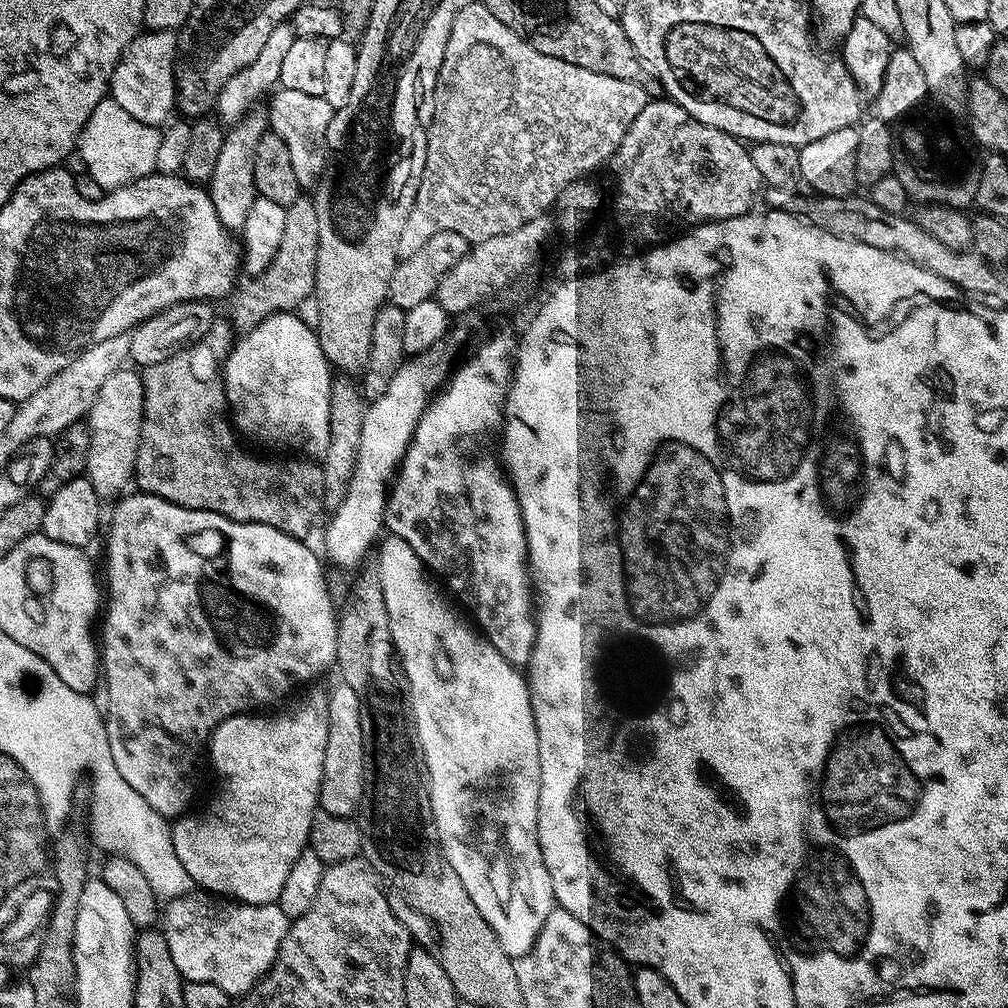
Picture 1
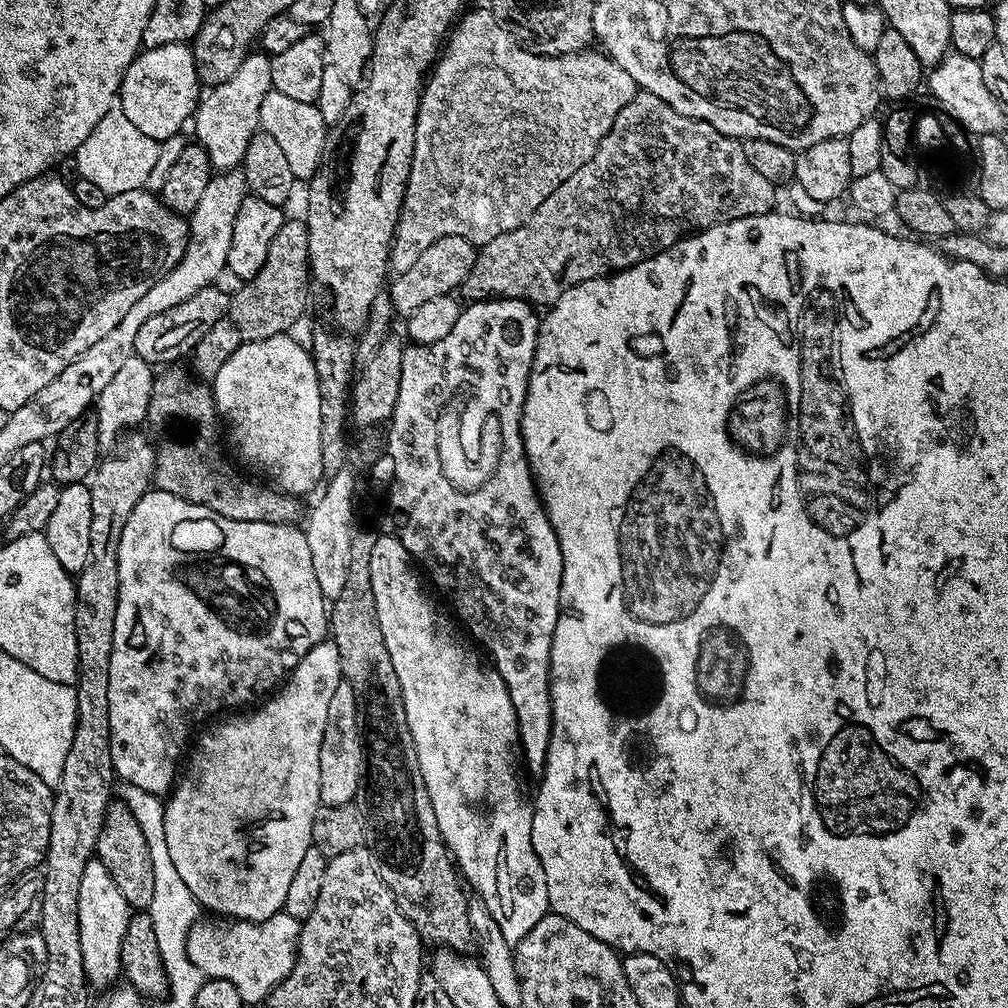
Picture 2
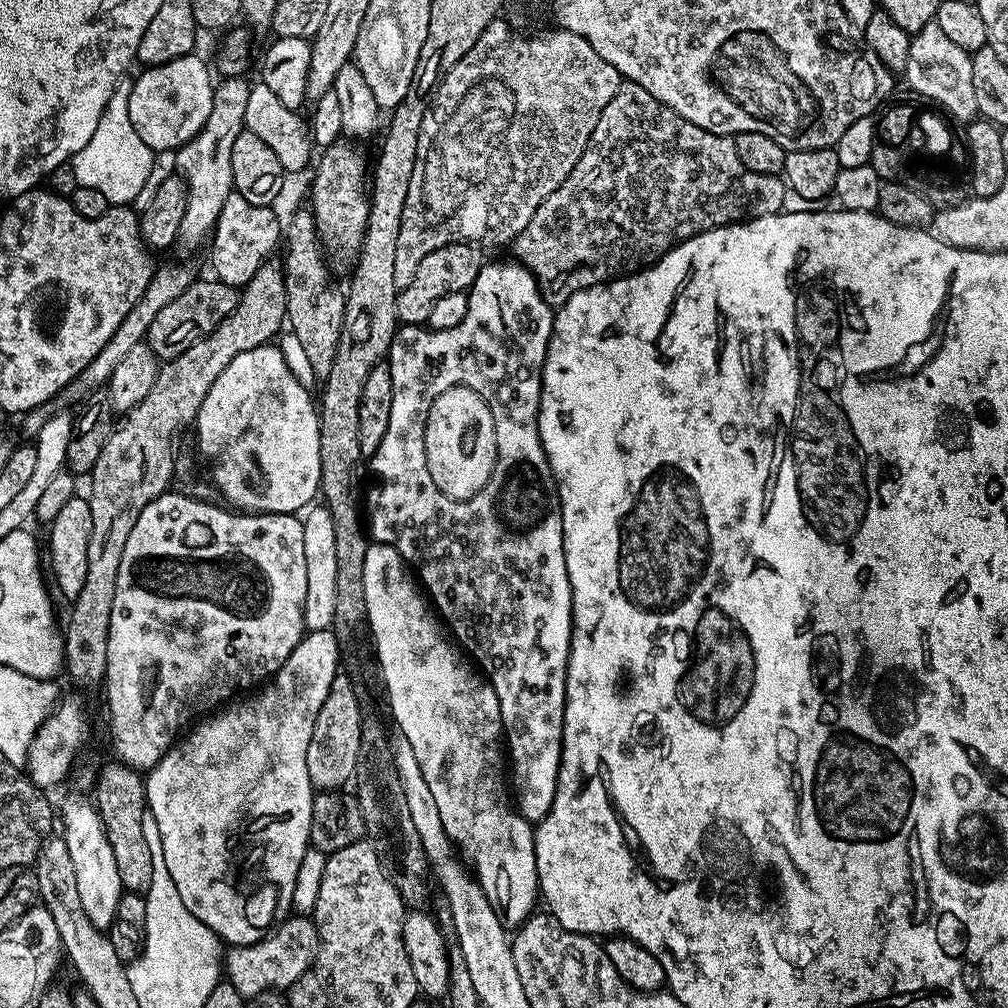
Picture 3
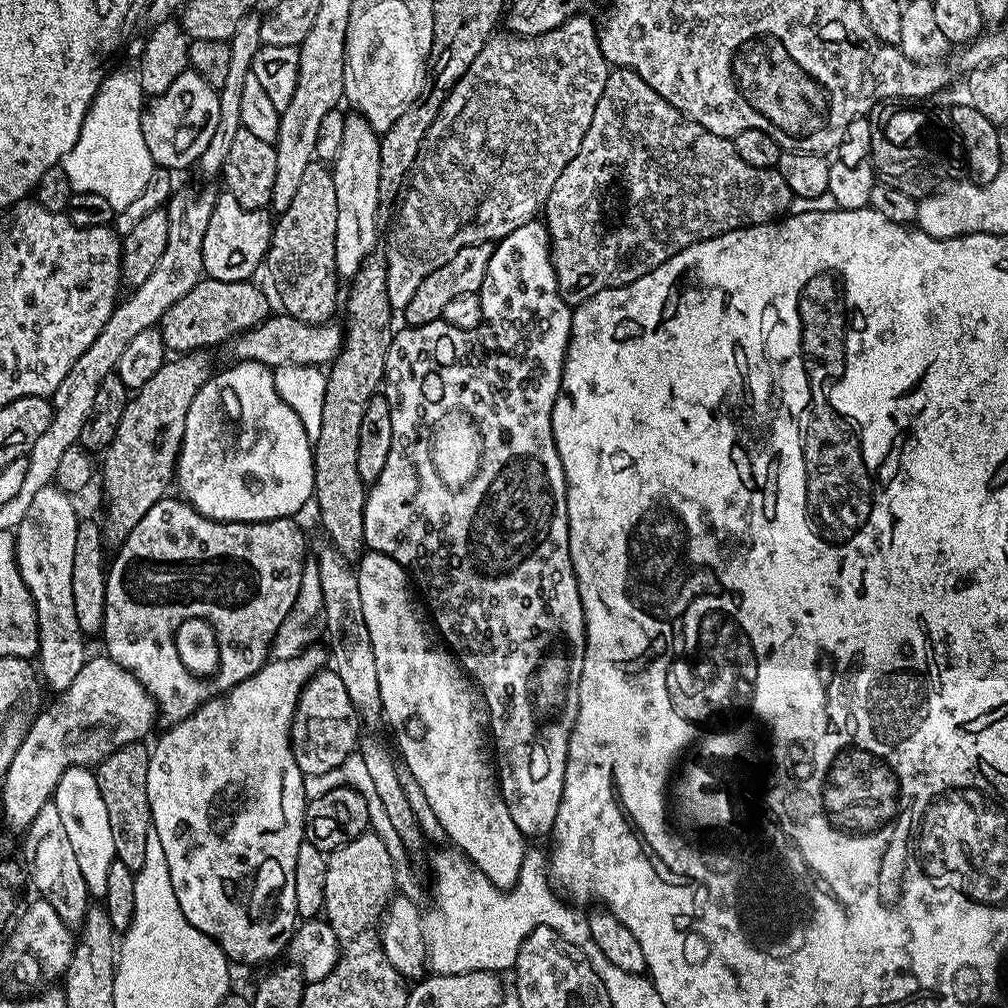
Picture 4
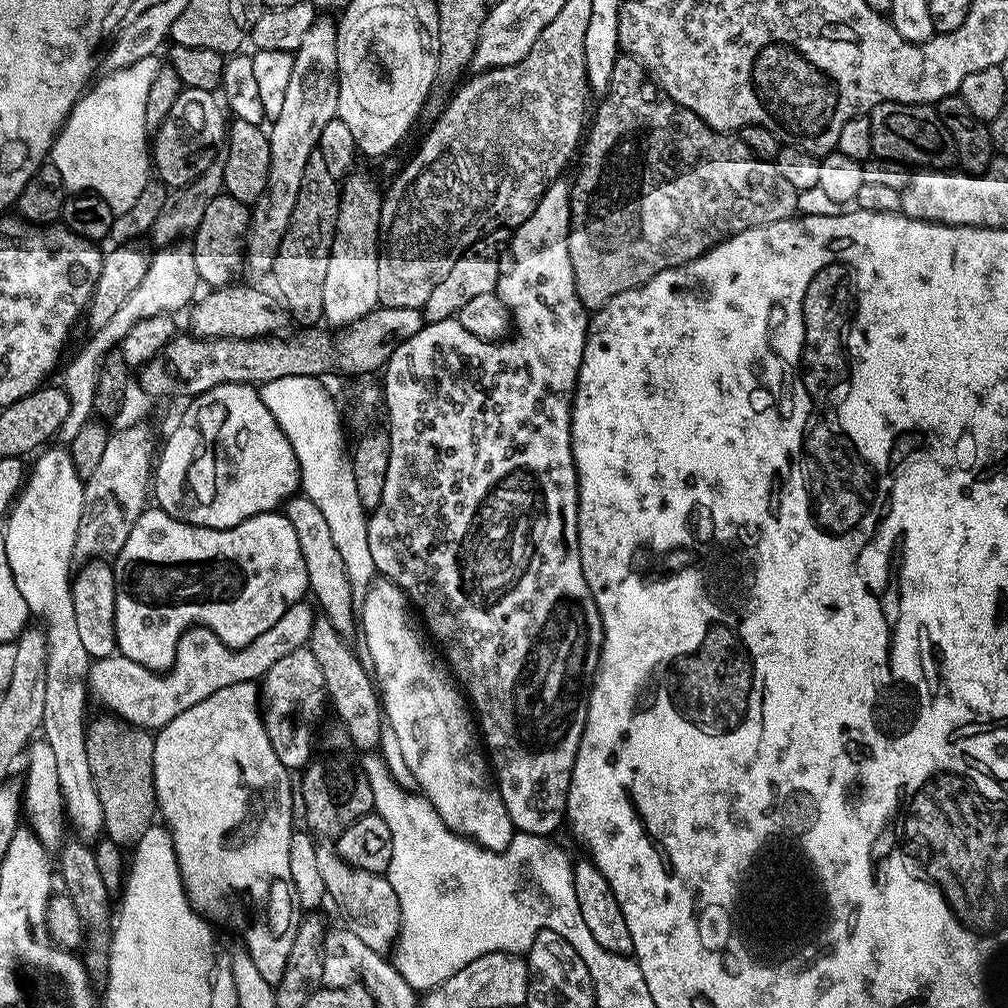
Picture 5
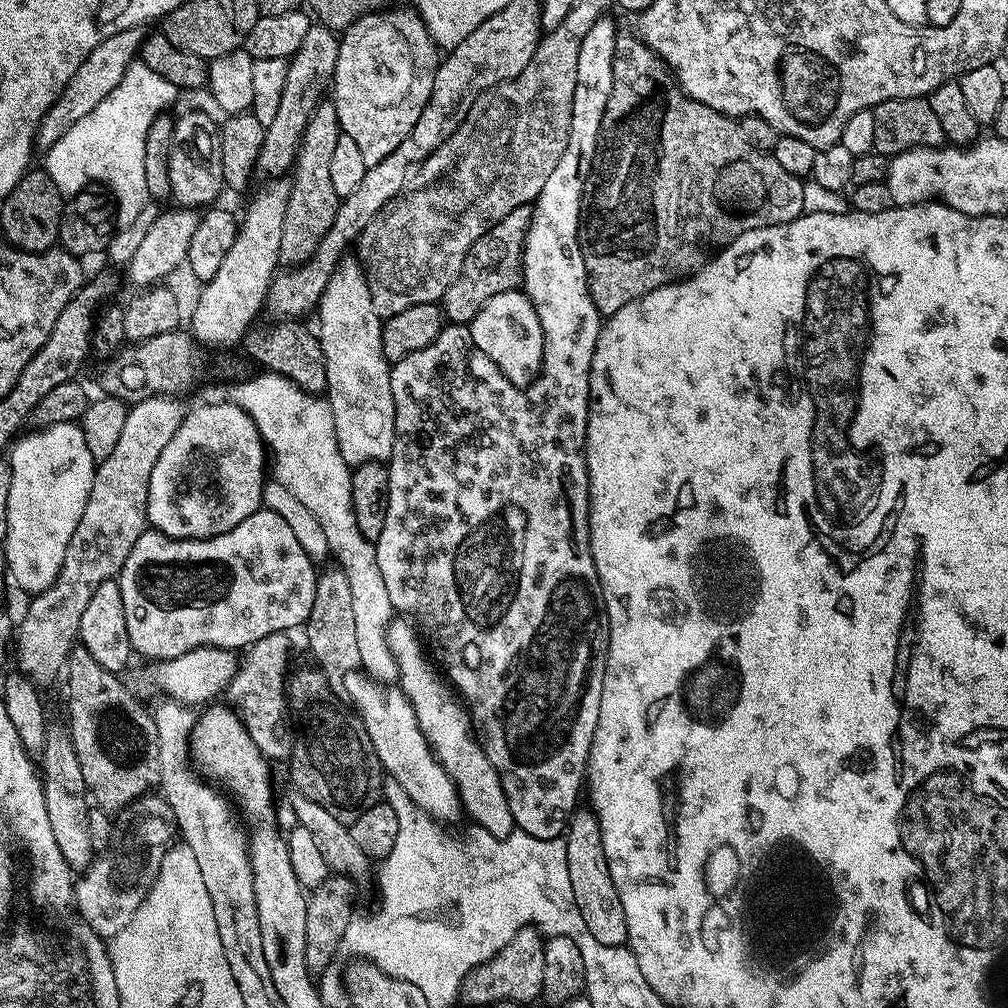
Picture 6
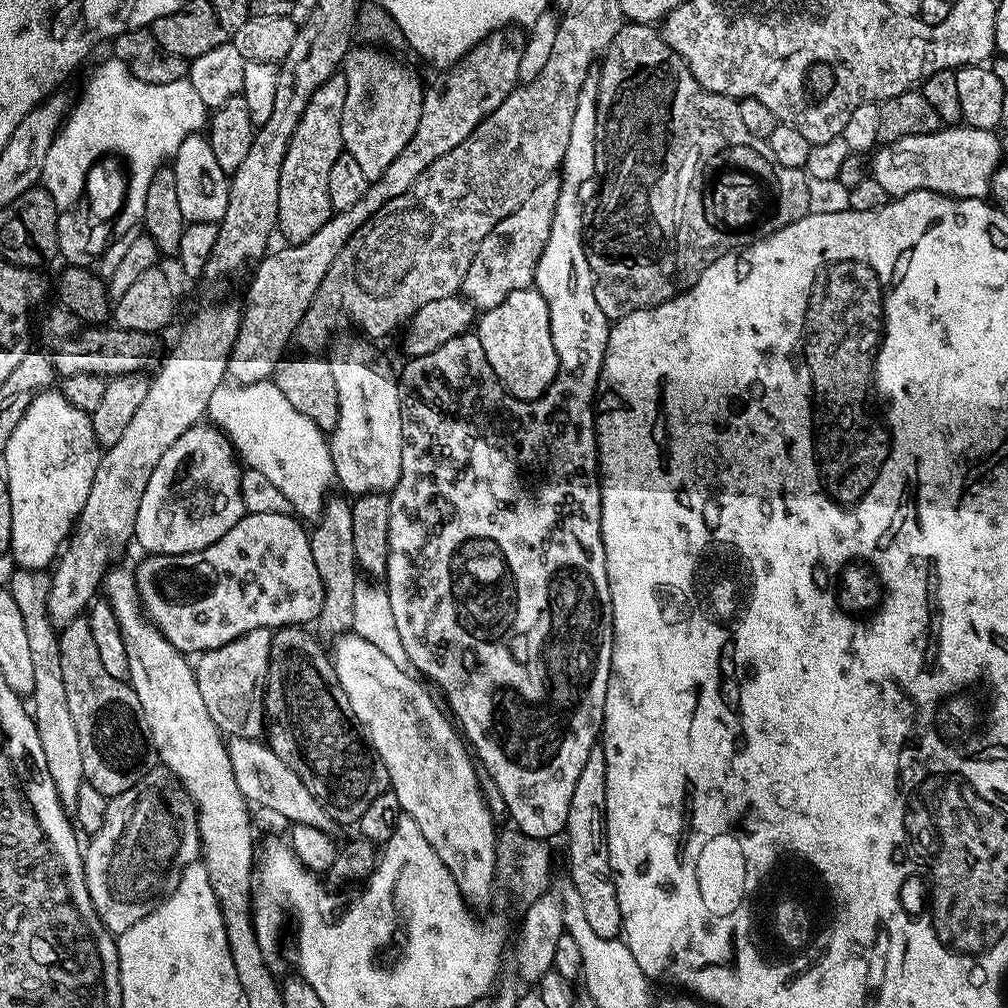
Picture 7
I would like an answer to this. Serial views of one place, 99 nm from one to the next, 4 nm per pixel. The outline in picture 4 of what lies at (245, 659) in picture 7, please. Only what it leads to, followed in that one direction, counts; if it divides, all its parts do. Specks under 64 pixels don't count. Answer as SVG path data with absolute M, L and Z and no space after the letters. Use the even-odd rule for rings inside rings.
M330 670L317 672L302 690L292 719L292 753L294 762L298 762L298 770L302 770L305 777L312 778L342 767L357 751L362 735L360 726L356 707L350 702L350 694L346 694L342 678Z

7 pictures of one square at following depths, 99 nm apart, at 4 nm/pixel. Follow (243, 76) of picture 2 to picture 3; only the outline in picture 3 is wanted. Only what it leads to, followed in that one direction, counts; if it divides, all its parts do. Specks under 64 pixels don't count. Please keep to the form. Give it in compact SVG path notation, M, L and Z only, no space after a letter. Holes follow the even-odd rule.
M244 78L221 79L212 94L212 109L210 118L206 118L206 126L202 126L202 130L193 140L175 151L176 172L188 187L186 214L182 214L182 226L178 230L179 247L196 248L203 240L205 243L210 229L215 227L218 214L222 210L222 202L226 202L226 198L234 190L234 170L230 170L230 153L234 151L234 138L238 138L238 134L245 131L249 87L249 81L244 81Z

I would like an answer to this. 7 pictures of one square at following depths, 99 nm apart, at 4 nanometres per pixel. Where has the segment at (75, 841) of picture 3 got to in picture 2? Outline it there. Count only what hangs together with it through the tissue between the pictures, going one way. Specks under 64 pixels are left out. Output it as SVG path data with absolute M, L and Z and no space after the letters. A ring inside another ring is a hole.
M93 858L82 870L82 886L78 886L78 922L82 938L82 962L88 975L89 985L117 983L121 975L120 955L122 954L122 934L126 934L130 909L122 890L114 886L110 870L102 862Z

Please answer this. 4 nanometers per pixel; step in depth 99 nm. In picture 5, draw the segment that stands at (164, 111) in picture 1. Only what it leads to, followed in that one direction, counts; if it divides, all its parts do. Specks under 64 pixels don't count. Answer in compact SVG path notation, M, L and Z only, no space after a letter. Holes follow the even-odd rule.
M185 88L178 94L178 102L174 102L170 114L166 114L150 148L150 160L161 184L169 189L181 188L203 174L225 143L224 116L226 117L225 109L213 93Z

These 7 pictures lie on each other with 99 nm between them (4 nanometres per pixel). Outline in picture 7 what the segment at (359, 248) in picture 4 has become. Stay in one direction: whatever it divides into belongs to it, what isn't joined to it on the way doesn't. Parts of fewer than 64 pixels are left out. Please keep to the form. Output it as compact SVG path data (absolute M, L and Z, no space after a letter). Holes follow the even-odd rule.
M367 339L352 340L349 344L344 344L337 350L333 356L330 356L330 363L332 366L332 373L334 374L334 386L338 388L338 422L335 428L330 432L330 447L332 449L332 461L334 462L334 470L336 471L336 484L339 487L344 487L345 493L363 494L365 492L379 492L381 494L391 493L392 487L398 482L400 477L400 467L402 466L402 450L404 443L402 442L402 422L400 421L400 386L397 377L392 376L392 368L371 348Z

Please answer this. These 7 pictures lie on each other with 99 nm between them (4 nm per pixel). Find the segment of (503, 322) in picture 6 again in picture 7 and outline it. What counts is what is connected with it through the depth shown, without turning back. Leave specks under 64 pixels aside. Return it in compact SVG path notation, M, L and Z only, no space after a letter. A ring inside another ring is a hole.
M535 287L516 290L498 307L483 313L476 324L476 335L496 377L512 396L529 401L546 392L557 374L558 360L551 338L547 302Z

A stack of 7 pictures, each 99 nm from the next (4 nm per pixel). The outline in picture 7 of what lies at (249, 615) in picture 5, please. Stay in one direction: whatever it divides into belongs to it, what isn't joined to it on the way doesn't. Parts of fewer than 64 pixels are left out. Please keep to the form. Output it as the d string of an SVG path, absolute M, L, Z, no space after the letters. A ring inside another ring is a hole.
M249 512L245 514L237 524L218 542L200 552L187 552L181 556L153 556L145 555L144 561L137 568L134 568L136 577L136 592L140 595L140 606L144 615L152 621L152 625L160 631L180 652L185 654L199 654L209 652L215 648L226 646L234 642L238 637L245 636L250 630L267 628L275 630L278 628L290 628L293 626L308 626L319 617L322 608L322 578L318 578L318 570L314 567L314 554L312 553L312 542L309 533L300 526L301 521L290 514L258 514Z

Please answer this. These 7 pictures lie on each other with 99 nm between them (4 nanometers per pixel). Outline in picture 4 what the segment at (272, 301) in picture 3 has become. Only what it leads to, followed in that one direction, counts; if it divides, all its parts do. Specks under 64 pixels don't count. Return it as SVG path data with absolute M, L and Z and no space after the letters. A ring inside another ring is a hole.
M197 350L175 358L165 359L164 365L142 387L135 389L129 399L126 410L122 414L122 422L118 422L118 430L108 447L103 449L104 456L104 496L108 499L108 521L103 521L102 531L109 545L119 546L125 538L146 518L146 510L169 495L168 484L173 483L176 475L176 459L180 456L180 447L184 441L186 430L186 414L190 414L190 402L202 390L202 386L213 375L214 367L207 360L203 351Z

